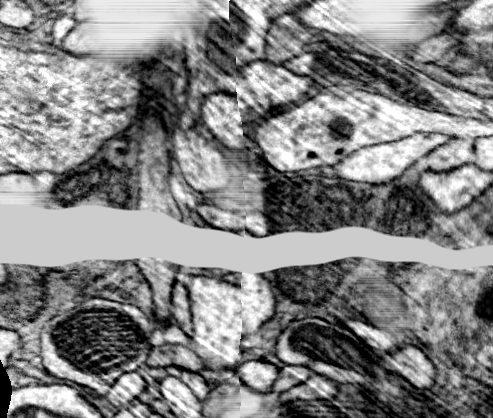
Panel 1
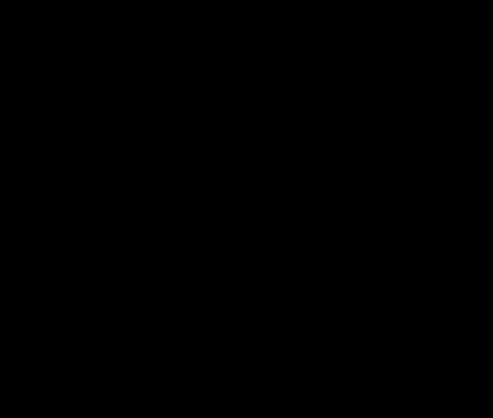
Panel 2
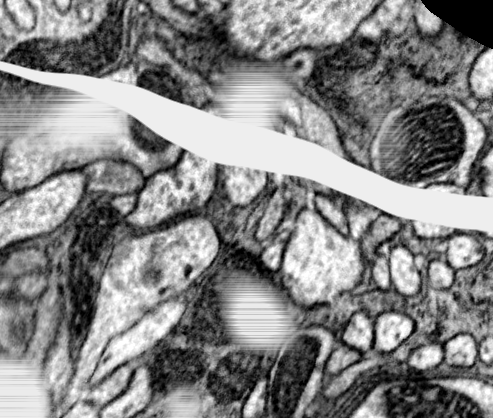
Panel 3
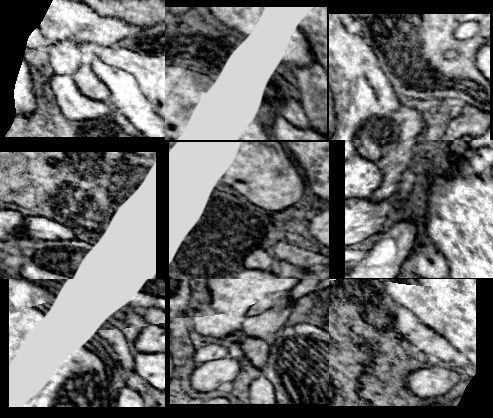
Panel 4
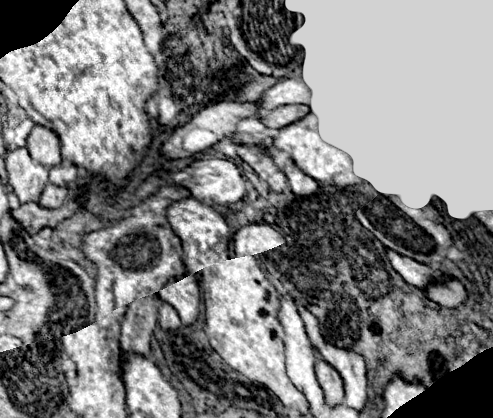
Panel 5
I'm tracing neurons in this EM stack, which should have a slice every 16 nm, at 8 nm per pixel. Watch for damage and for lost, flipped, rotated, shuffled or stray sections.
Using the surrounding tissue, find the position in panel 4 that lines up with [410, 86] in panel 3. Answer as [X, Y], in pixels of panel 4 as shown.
[351, 363]

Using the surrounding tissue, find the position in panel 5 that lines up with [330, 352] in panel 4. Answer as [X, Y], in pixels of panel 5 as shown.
[229, 30]

